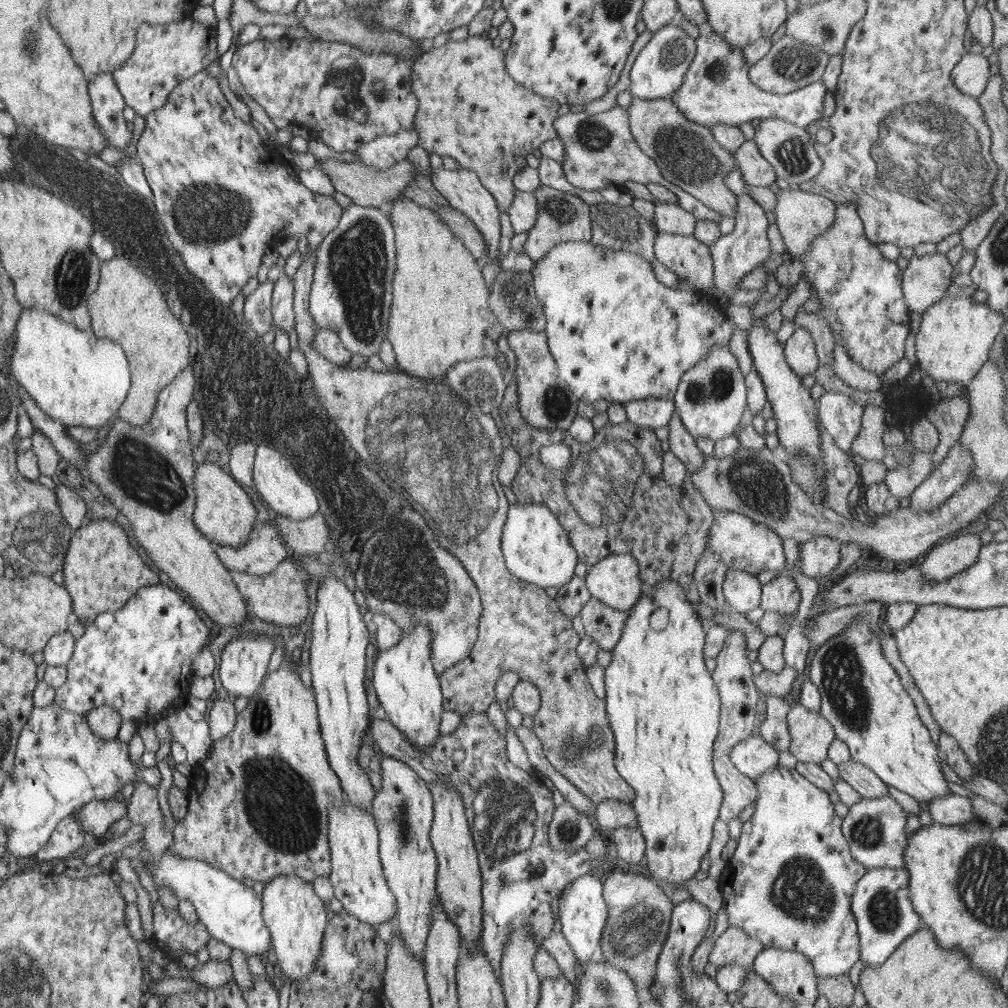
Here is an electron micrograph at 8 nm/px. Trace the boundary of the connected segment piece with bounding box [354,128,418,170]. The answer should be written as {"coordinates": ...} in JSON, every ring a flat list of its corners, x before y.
{"coordinates":[[414,128,398,130,393,135,383,135,359,146,358,150,354,151,354,158,371,168,385,170,405,159,409,150,417,146,417,140,418,135]]}

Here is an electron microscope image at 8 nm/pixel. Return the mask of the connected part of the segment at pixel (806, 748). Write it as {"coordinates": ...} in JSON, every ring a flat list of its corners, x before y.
{"coordinates":[[799,703,786,714,786,725,790,734,788,751,797,763,819,765,826,756,826,750,834,739,832,726,818,711,810,711]]}

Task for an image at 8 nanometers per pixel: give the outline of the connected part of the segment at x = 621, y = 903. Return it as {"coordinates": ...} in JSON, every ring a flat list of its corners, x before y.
{"coordinates":[[613,869,601,881,602,897,607,907,607,918,599,939,602,955,609,965,631,978,635,990,649,988,669,928,673,908,670,895,650,877,642,877,634,870,623,873]]}

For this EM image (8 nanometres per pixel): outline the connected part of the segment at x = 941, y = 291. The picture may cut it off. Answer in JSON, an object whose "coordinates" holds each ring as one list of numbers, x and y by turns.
{"coordinates":[[933,253,916,257,914,254,902,271,901,290,909,312,922,313,944,297,951,279,951,264,945,255]]}

